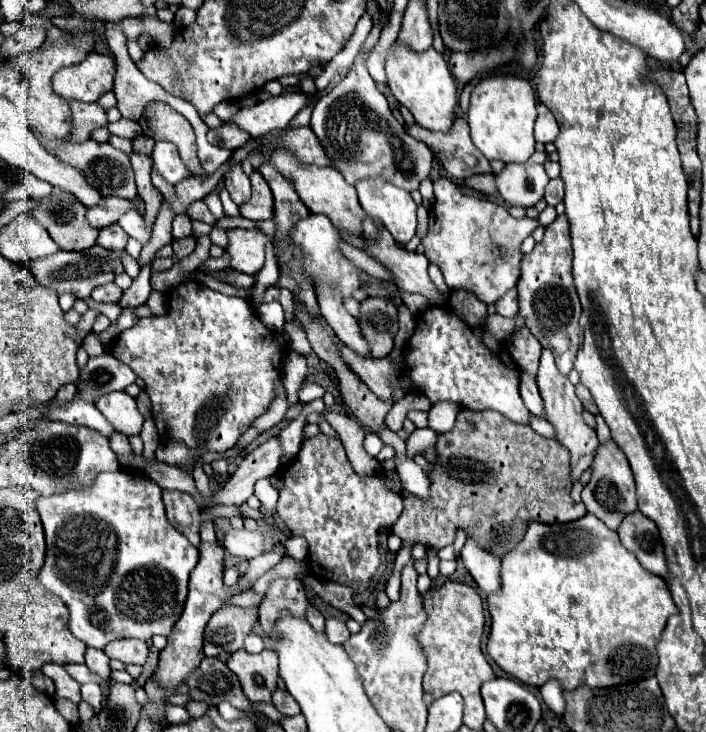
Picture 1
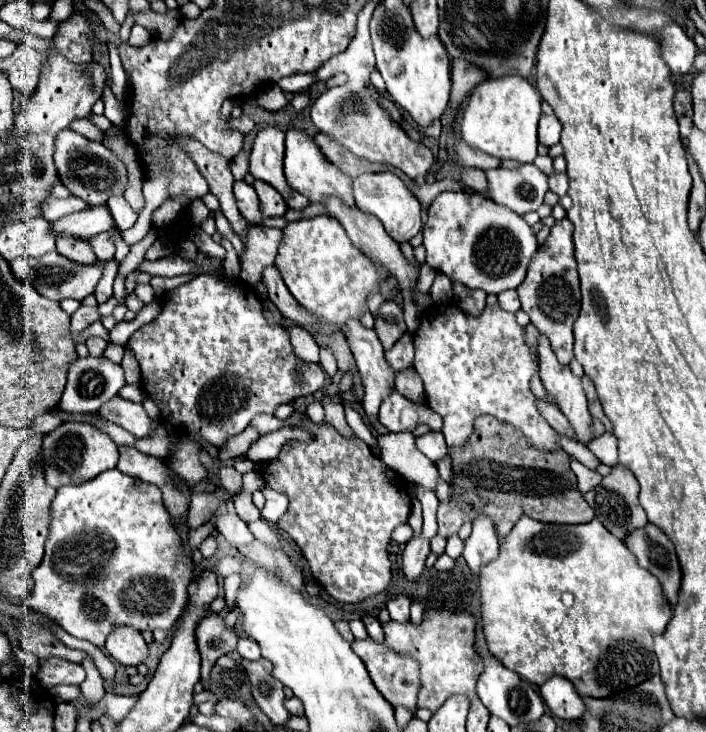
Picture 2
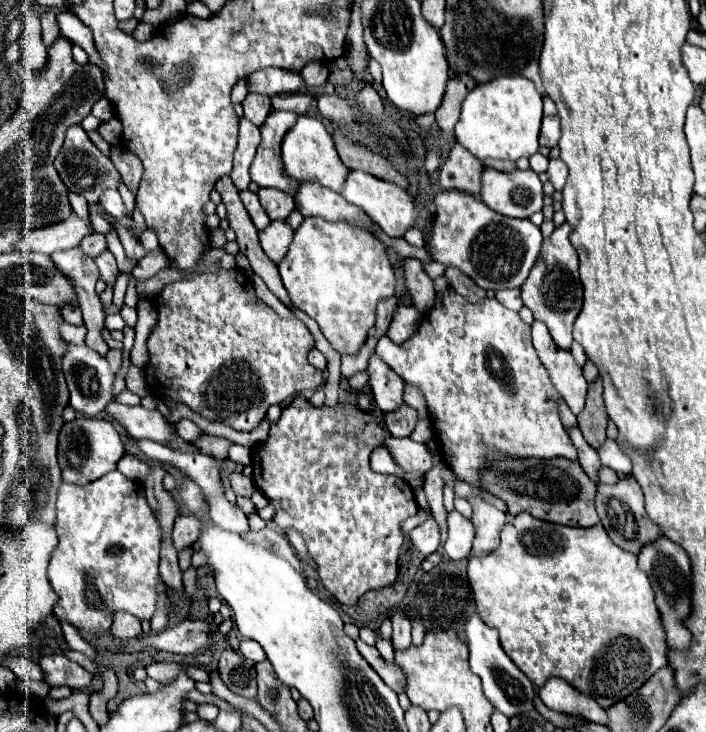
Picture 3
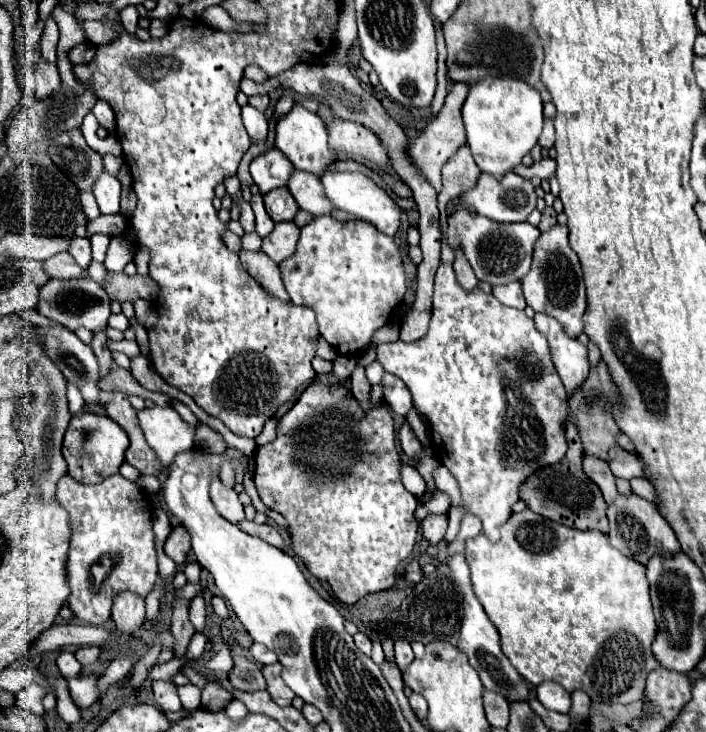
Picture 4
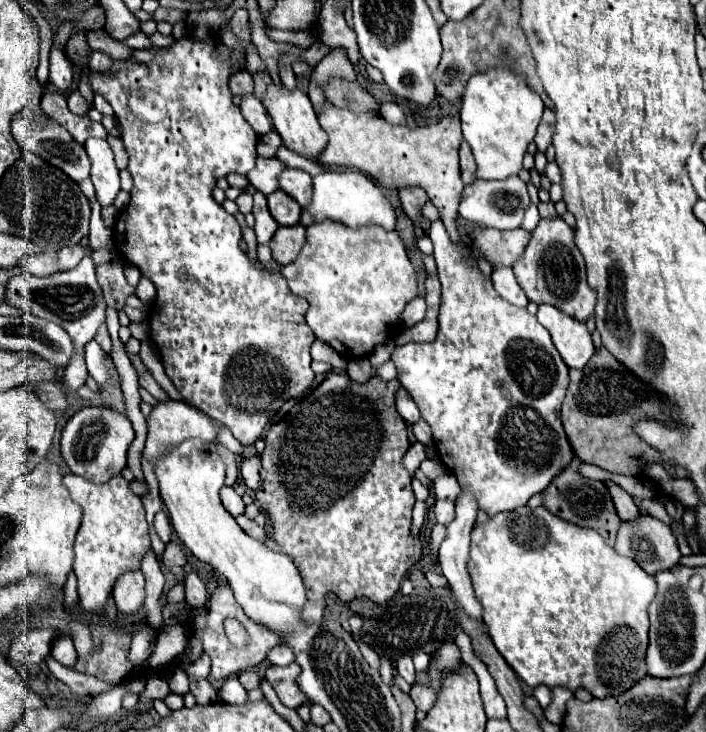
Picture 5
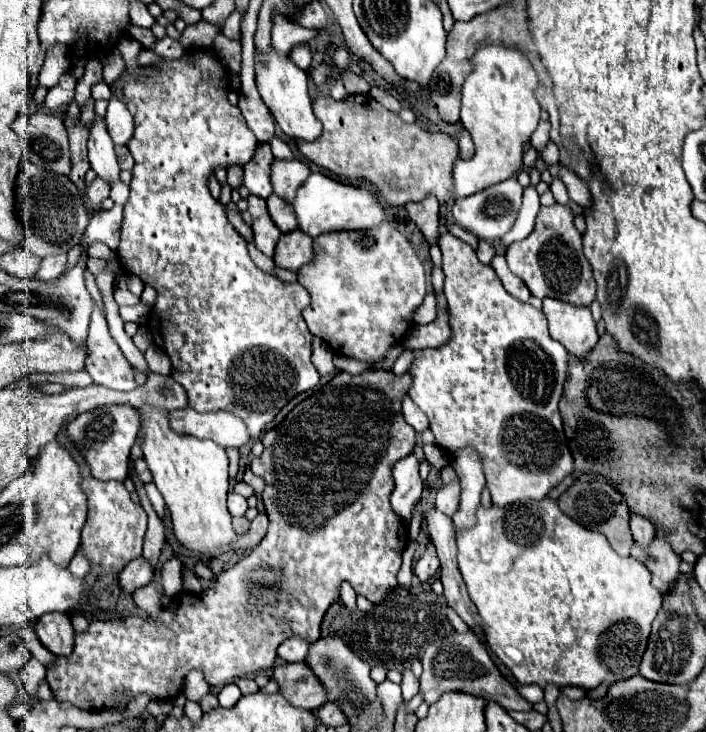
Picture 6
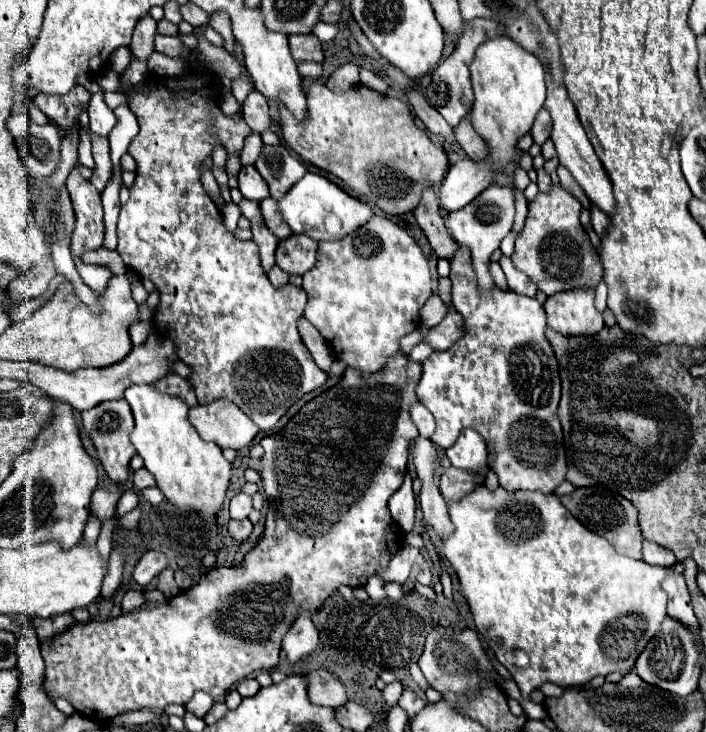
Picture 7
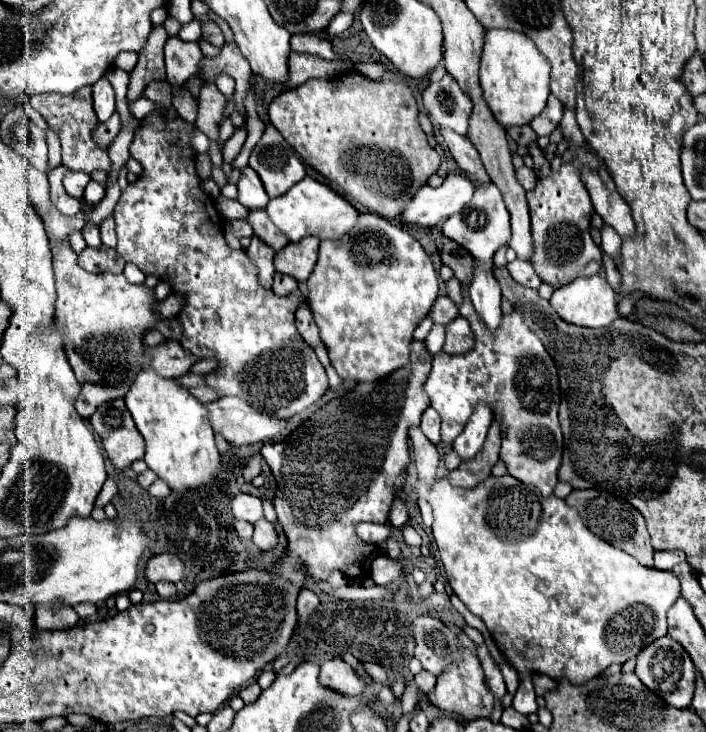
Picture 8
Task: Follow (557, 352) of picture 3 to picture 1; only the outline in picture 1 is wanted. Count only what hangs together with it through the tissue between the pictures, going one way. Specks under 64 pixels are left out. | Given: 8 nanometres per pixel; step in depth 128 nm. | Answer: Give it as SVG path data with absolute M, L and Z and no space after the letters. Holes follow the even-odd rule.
M548 348L542 350L542 358L540 358L540 368L538 368L536 382L538 382L540 396L542 396L544 406L546 406L546 420L548 420L550 424L554 424L556 434L558 434L556 440L570 450L572 480L578 480L580 474L592 466L592 460L594 460L594 454L596 454L596 448L598 448L596 430L590 428L590 426L584 422L584 418L582 418L584 406L582 406L582 402L578 400L578 396L576 396L576 392L574 392L574 384L568 380L568 376L564 376L564 374L556 368L554 356L552 356L552 352L550 352Z

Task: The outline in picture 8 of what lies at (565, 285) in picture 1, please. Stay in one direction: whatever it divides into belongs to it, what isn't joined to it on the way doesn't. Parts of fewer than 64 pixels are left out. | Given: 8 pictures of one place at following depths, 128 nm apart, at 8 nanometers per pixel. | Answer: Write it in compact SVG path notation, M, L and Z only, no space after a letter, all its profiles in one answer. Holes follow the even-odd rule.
M588 152L584 156L578 156L574 162L566 162L562 164L562 168L558 172L552 172L546 178L538 178L536 188L526 192L526 200L530 206L530 218L532 218L532 238L536 242L536 256L532 256L532 266L540 272L542 282L552 284L554 288L560 288L572 280L576 280L578 276L592 276L598 274L600 266L602 266L602 250L592 242L590 236L590 218L592 218L592 202L588 196L588 190L580 178L580 170L586 168L600 168L604 162L600 156L596 156L594 152Z

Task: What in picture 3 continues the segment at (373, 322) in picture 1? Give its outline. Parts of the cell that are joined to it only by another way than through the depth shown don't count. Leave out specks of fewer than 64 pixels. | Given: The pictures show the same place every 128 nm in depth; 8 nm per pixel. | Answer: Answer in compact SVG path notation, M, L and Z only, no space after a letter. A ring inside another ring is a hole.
M402 306L396 310L386 336L392 342L402 344L418 332L418 324L420 324L420 310L416 306Z

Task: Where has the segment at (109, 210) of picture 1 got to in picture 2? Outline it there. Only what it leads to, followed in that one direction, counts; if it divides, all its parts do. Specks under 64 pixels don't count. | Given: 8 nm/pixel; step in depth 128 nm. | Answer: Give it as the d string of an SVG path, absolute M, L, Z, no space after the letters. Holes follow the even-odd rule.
M102 204L102 206L92 206L88 210L82 210L82 212L62 216L60 220L50 224L50 234L54 238L58 238L58 236L92 238L110 228L114 228L114 220L108 212L108 208L104 208L104 204Z

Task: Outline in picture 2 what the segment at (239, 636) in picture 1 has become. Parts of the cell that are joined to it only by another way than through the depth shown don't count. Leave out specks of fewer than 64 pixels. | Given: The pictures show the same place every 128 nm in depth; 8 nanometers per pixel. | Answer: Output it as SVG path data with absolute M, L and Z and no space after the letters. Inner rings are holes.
M220 616L204 618L204 622L196 626L196 644L202 656L202 684L208 684L208 676L214 668L214 662L220 656L236 650L236 642L236 632L232 628L226 628Z

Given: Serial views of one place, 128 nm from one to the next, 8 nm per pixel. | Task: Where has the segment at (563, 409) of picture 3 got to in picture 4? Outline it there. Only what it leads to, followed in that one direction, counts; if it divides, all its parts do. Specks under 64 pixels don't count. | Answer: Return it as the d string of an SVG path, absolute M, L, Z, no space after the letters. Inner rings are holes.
M568 416L565 424L565 436L568 442L568 452L560 464L552 468L544 468L536 472L534 480L530 480L520 492L520 498L528 504L528 508L544 518L550 518L554 522L560 522L570 528L578 530L598 530L602 534L608 534L608 516L606 508L608 504L602 498L600 488L584 474L582 470L582 444L576 432L576 422Z

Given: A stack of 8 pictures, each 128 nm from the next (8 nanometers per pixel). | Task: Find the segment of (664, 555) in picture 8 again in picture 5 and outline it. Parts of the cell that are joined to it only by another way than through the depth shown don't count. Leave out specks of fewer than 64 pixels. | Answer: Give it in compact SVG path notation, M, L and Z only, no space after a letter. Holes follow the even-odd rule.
M608 482L608 486L610 486L610 492L612 492L612 498L614 498L614 504L616 504L616 510L618 510L618 516L626 522L630 522L630 520L638 520L640 518L640 510L638 510L638 506L634 504L634 500L632 500L632 496L630 494L626 494L620 486L616 486L614 482Z

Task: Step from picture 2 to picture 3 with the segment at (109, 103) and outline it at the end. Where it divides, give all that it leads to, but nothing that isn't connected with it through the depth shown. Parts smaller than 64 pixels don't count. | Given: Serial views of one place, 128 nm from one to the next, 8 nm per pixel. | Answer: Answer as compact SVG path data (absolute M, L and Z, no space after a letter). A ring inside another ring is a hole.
M70 10L60 12L56 16L56 20L60 24L60 36L72 40L74 44L80 44L88 52L89 62L97 65L104 72L106 65L102 63L98 56L92 30L80 18L74 18L74 14Z

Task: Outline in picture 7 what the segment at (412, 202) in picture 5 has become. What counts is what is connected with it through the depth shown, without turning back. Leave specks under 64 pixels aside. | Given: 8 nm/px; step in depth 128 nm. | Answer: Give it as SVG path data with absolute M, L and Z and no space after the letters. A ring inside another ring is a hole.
M433 188L424 190L424 198L414 210L414 218L418 226L424 230L430 246L438 254L438 258L452 260L452 256L458 252L458 244L448 234L444 220L436 208L436 194Z

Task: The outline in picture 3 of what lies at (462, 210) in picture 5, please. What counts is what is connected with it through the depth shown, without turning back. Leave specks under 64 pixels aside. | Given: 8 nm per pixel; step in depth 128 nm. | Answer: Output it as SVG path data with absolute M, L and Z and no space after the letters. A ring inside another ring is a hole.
M484 168L480 200L494 212L510 218L530 218L542 210L542 182L534 170L500 172Z

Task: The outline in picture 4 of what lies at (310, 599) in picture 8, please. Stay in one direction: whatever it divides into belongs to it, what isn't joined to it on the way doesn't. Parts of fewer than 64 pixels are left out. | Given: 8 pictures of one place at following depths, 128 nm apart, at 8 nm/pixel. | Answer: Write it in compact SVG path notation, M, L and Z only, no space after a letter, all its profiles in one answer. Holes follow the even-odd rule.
M254 642L254 644L252 644L250 654L252 654L258 662L262 662L262 664L274 664L274 662L278 662L276 652L272 652L270 648L266 648L264 644L258 644L258 642Z

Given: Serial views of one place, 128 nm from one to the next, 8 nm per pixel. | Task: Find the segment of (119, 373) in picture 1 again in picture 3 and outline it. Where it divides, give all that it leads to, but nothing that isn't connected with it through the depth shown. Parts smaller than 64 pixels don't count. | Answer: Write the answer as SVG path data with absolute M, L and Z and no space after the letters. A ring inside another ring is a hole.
M68 344L64 358L62 358L62 370L64 370L64 376L66 376L66 384L70 388L70 406L76 412L82 412L84 416L92 418L98 412L102 412L106 408L106 404L112 400L114 374L110 372L106 358L100 358L100 354L96 354L86 344L82 344L82 346Z

